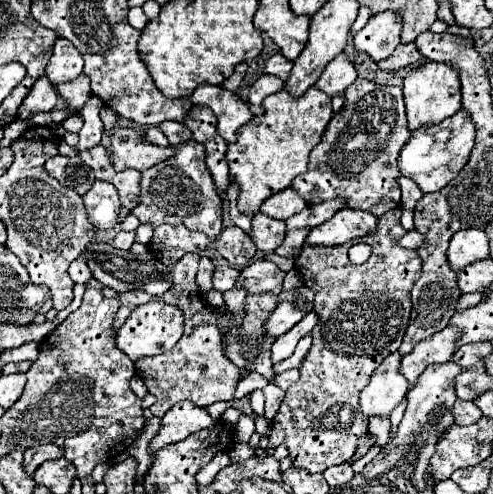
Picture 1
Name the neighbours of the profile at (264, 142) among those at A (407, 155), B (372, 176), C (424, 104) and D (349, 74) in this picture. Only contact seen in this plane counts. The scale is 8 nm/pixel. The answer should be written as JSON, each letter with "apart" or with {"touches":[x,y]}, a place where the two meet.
{"A":"apart","B":{"touches":[311,151]},"C":"apart","D":{"touches":[322,91]}}

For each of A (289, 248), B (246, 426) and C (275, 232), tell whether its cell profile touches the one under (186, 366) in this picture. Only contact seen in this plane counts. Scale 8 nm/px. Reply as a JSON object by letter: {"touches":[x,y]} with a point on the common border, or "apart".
{"A":"apart","B":"apart","C":"apart"}

